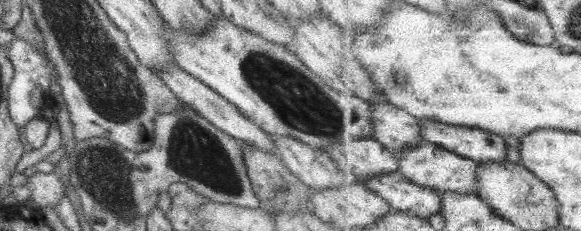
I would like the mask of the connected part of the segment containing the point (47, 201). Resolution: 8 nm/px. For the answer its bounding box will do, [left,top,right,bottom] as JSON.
[23,172,65,209]

